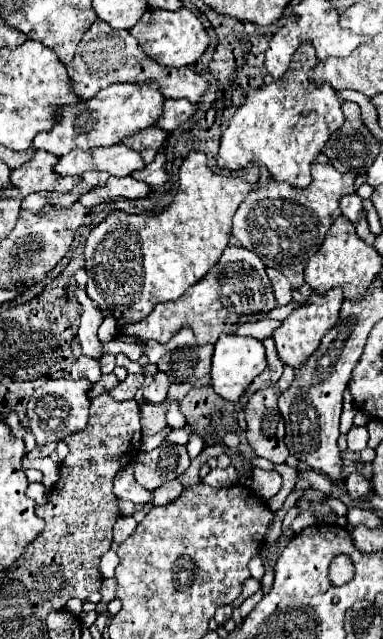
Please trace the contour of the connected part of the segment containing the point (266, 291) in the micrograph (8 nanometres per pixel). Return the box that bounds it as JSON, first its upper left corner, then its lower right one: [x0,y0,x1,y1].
[125,246,277,344]

